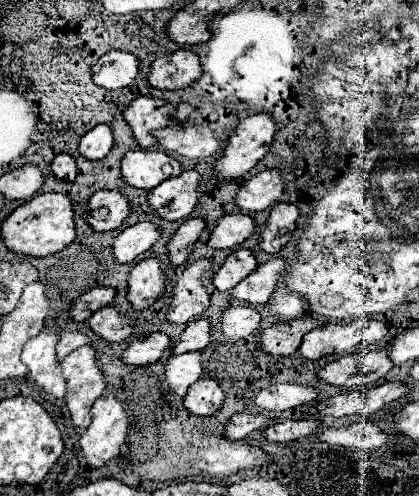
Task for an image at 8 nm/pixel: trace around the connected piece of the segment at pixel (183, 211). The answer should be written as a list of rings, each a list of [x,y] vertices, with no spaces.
[[[184,169],[178,177],[162,181],[150,189],[148,203],[164,219],[176,221],[188,217],[200,201],[200,173]]]

